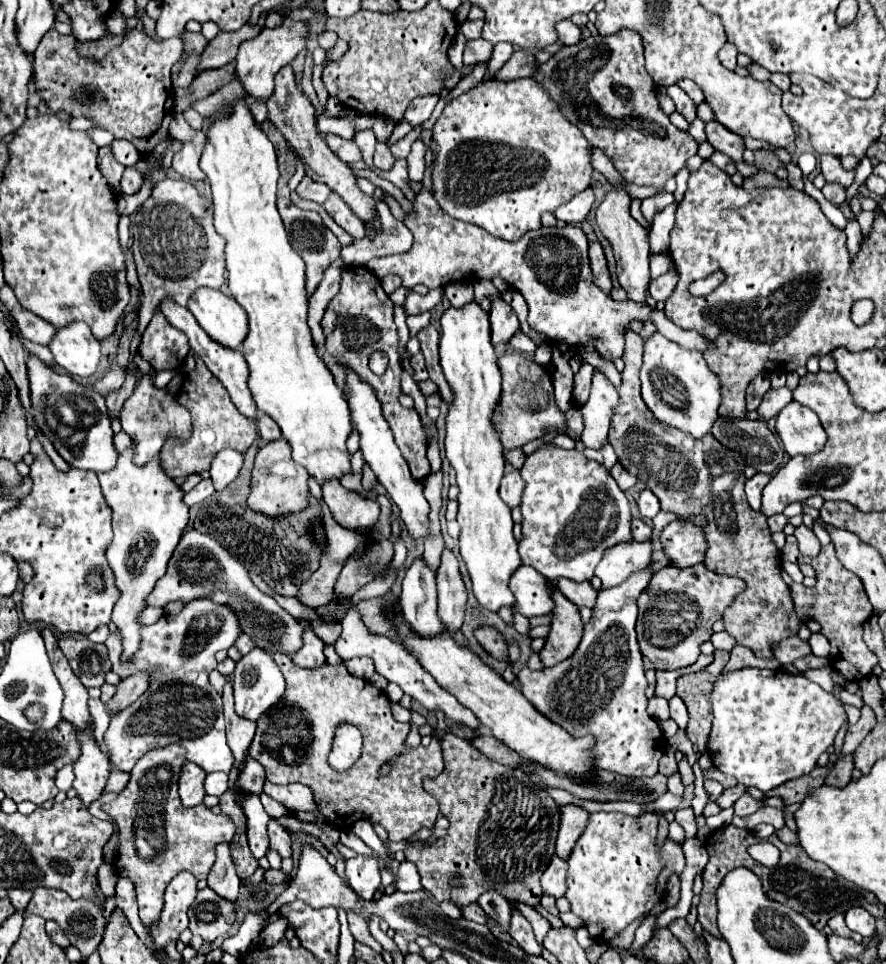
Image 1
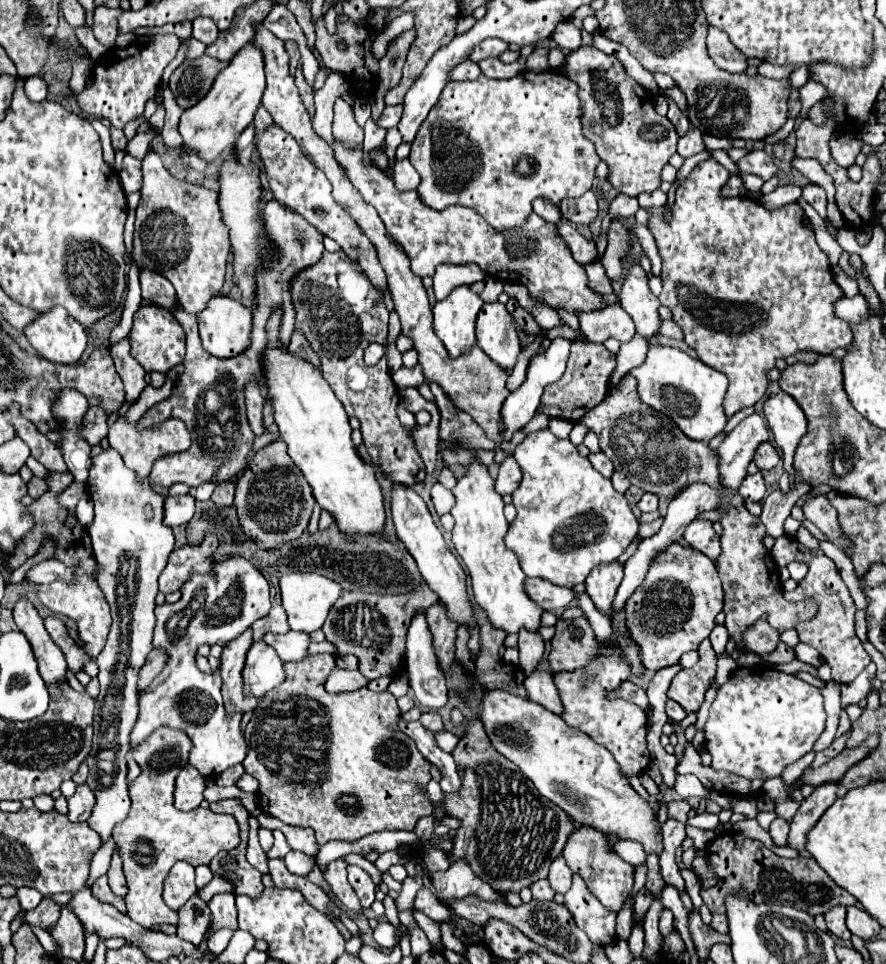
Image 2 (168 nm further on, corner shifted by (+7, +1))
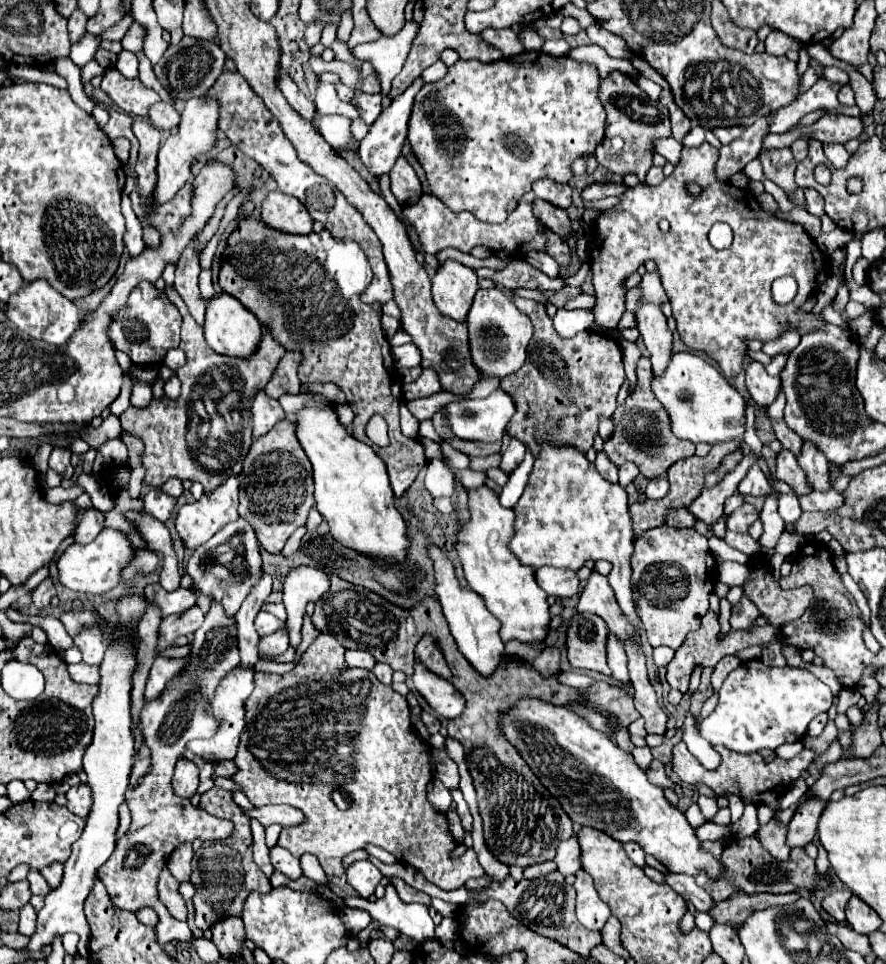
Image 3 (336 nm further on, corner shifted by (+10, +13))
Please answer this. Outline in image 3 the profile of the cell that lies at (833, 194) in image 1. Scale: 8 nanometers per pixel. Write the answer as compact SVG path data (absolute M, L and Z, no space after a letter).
M804 188L804 196L806 196L808 212L814 214L814 216L822 216L822 214L824 214L824 202L822 202L822 196L820 196L814 188Z

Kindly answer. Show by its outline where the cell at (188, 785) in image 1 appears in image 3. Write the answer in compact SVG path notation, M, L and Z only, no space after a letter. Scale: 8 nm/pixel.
M180 758L176 762L172 788L174 788L174 794L180 796L180 798L192 798L196 794L196 788L198 788L198 768L196 768L194 762L190 762L186 758Z

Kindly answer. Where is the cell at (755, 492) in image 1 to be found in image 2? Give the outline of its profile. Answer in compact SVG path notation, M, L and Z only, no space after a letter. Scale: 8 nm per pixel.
M761 472L753 474L753 476L747 476L739 488L739 494L747 500L747 502L761 502L767 494L767 488L765 488L765 482L763 482L763 476Z

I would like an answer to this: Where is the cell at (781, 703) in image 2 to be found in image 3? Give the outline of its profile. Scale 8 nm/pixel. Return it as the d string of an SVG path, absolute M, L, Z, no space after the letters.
M746 660L732 670L720 692L718 704L702 722L700 734L712 744L720 744L736 754L754 754L762 748L776 750L786 742L804 738L810 720L832 706L830 688L810 670L794 666L766 666L762 660Z

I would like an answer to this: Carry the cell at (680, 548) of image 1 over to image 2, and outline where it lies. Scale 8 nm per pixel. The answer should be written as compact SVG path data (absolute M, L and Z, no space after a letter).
M693 520L685 530L685 540L699 552L707 554L711 560L715 560L721 554L719 536L713 530L713 522L709 520Z

